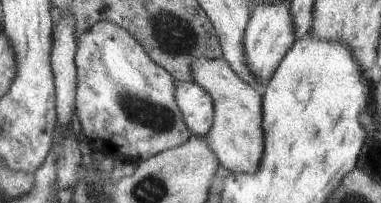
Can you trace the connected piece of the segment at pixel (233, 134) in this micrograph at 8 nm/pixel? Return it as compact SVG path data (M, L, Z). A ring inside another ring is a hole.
M199 59L189 67L191 82L199 85L212 101L212 125L205 141L222 172L255 173L263 153L260 90L246 83L225 60Z

